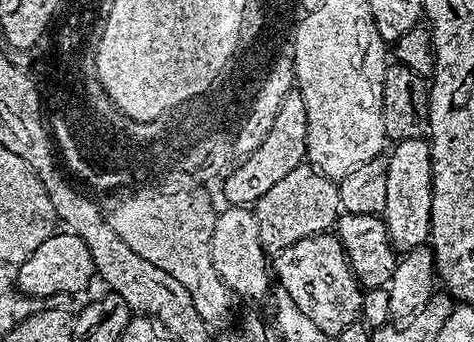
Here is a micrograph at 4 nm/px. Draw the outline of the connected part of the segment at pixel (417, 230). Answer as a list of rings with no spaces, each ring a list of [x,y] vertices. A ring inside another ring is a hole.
[[[413,138],[394,142],[386,158],[388,164],[388,185],[386,203],[381,217],[384,219],[390,240],[398,252],[414,250],[425,246],[430,240],[432,224],[432,152],[426,138]]]

